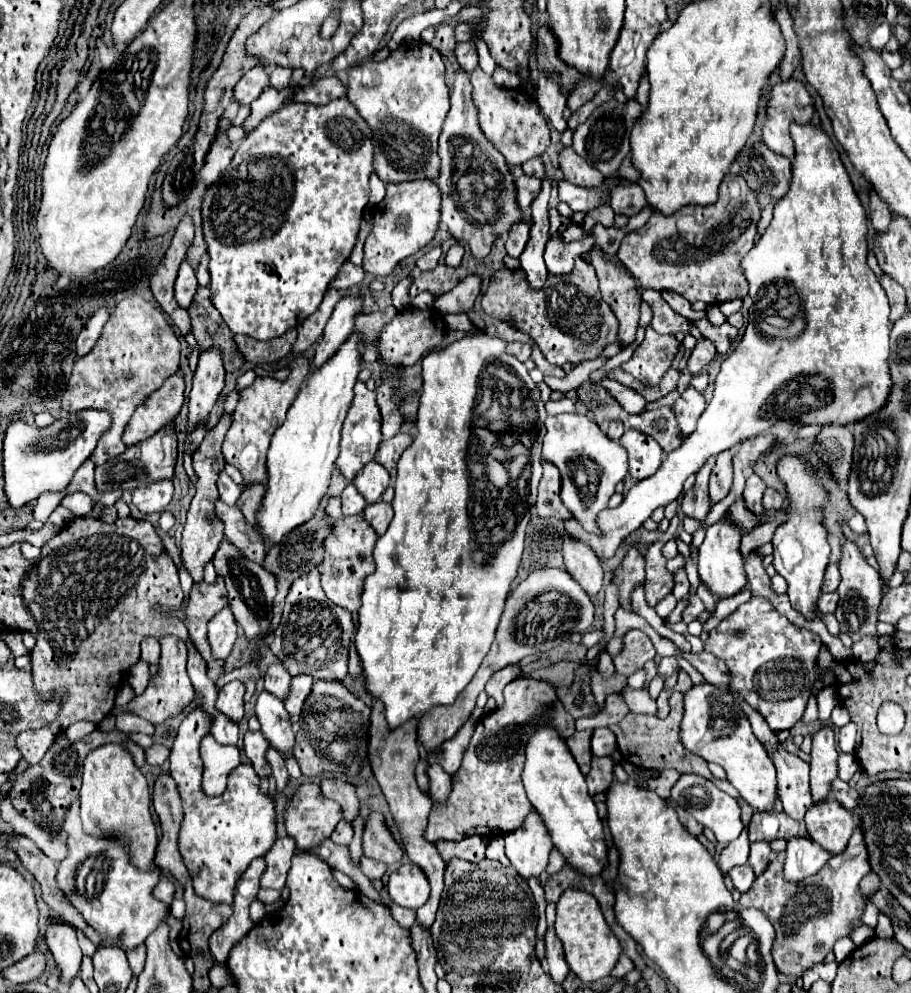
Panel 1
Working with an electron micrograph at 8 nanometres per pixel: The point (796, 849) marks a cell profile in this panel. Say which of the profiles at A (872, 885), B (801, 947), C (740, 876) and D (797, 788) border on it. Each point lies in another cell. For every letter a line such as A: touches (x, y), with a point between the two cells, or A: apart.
A: apart
B: touches (806, 876)
C: apart
D: apart

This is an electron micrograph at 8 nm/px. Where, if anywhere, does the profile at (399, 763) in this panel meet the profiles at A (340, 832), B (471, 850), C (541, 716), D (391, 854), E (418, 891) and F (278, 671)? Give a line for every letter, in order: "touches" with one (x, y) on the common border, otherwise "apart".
A: apart
B: touches (439, 853)
C: touches (426, 825)
D: touches (403, 850)
E: touches (427, 880)
F: apart

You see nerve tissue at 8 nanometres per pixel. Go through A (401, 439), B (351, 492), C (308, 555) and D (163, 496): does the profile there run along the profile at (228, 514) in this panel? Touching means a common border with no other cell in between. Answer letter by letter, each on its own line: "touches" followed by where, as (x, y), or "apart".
A: apart
B: apart
C: touches (265, 557)
D: apart

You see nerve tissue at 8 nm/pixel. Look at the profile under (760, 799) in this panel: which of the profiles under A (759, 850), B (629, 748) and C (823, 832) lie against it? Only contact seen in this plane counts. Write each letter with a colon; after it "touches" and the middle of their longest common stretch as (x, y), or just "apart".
A: apart
B: touches (679, 739)
C: apart

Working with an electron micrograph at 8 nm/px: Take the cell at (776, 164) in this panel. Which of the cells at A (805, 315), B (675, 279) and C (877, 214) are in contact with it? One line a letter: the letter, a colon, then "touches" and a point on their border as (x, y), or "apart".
A: touches (789, 181)
B: touches (747, 183)
C: apart

